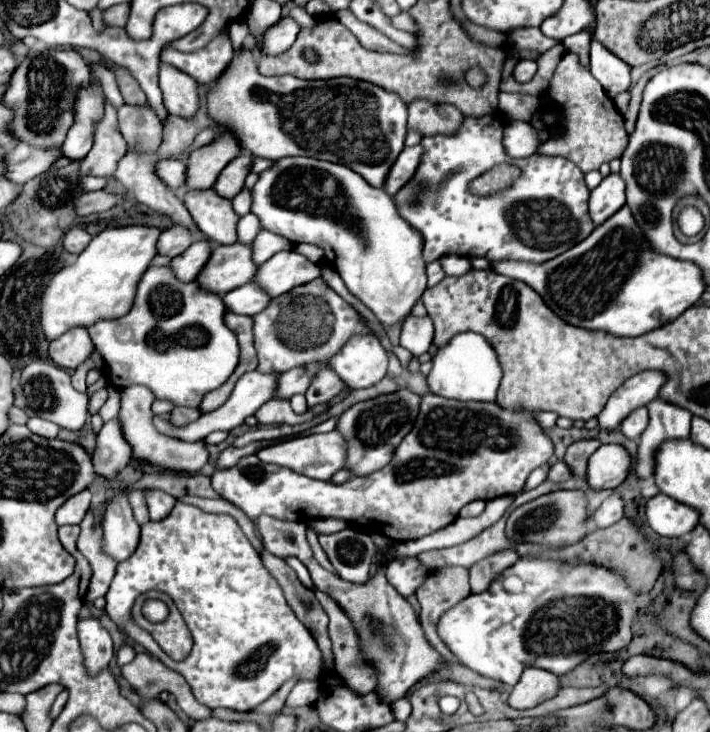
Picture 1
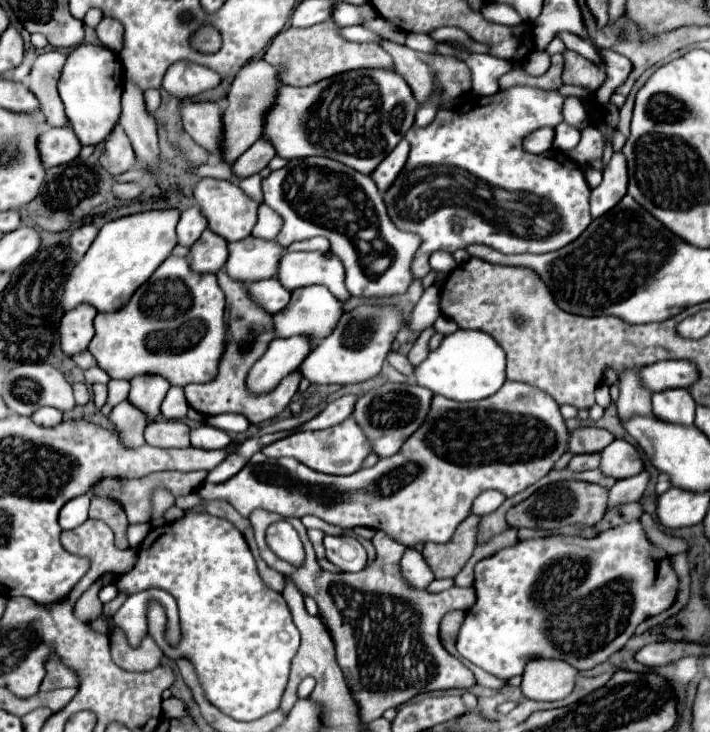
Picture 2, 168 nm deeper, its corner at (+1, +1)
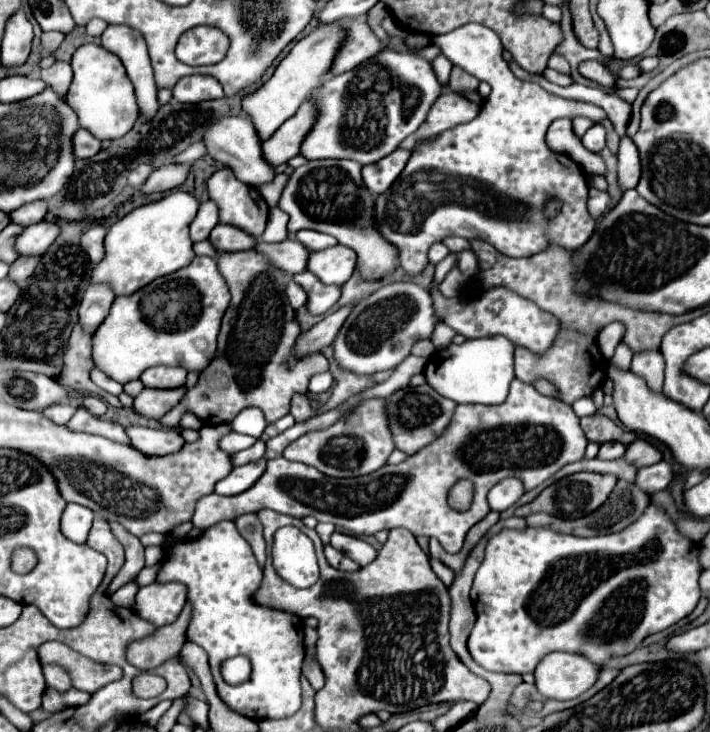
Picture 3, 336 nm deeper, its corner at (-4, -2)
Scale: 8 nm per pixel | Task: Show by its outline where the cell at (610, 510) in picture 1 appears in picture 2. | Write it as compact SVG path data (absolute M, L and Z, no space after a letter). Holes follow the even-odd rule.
M642 470L640 474L636 476L630 476L630 478L624 478L624 480L618 480L612 488L610 488L610 498L608 498L608 508L614 506L614 504L626 504L626 502L636 502L646 486L648 486L648 480L650 480L650 474L646 470Z

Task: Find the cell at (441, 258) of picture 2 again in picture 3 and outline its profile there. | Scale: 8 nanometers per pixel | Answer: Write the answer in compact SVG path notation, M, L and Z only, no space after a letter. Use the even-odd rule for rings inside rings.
M435 243L435 245L429 249L429 261L431 261L433 265L437 265L437 263L443 261L449 253L451 253L451 251L449 251L443 243Z

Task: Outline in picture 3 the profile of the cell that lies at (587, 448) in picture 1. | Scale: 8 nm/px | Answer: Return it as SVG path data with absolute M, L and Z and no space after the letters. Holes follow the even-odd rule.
M589 415L581 419L581 429L585 431L587 441L591 443L607 443L607 441L617 441L623 445L629 445L631 441L637 439L635 433L625 431L623 427L617 427L611 419L603 415Z

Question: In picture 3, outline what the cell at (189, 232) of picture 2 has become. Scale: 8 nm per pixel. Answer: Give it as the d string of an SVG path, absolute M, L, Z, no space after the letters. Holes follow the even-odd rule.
M205 201L199 205L199 211L191 223L191 241L205 241L209 237L209 231L219 223L219 211L213 201Z

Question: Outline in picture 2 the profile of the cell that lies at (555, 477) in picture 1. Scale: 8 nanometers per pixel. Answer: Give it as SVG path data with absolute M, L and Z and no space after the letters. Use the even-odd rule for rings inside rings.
M594 452L594 454L578 454L572 458L570 462L570 470L592 470L592 468L598 468L600 466L600 452Z

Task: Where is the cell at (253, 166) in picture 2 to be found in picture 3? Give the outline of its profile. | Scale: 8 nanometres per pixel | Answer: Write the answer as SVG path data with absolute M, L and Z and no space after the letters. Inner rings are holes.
M305 101L291 119L287 119L267 141L263 141L263 159L271 167L279 167L287 163L291 157L299 155L301 139L307 135L309 127L313 125L313 119L315 107L311 101Z

